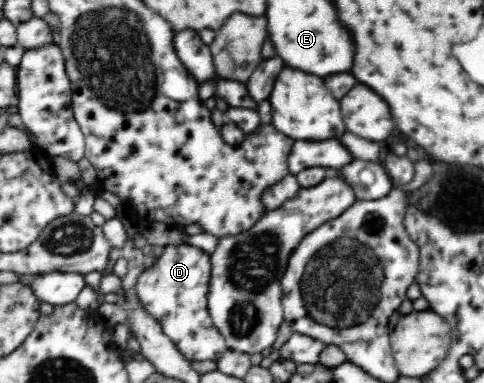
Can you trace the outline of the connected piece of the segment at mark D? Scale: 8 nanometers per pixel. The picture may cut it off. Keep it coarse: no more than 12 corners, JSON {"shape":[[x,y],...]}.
{"shape":[[166,246],[136,295],[188,361],[228,349],[212,323],[212,262],[202,248]]}

